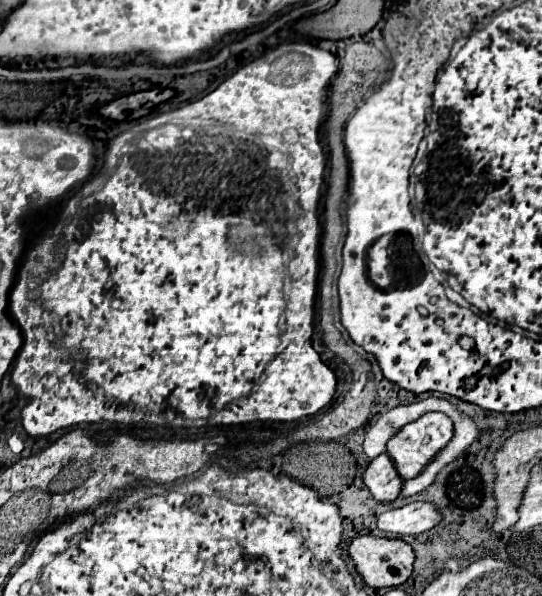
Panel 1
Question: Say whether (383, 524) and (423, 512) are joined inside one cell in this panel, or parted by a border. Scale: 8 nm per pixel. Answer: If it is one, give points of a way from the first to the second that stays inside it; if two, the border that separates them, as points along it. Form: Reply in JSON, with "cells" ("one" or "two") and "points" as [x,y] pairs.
{"cells":"one","points":[[403,525]]}

